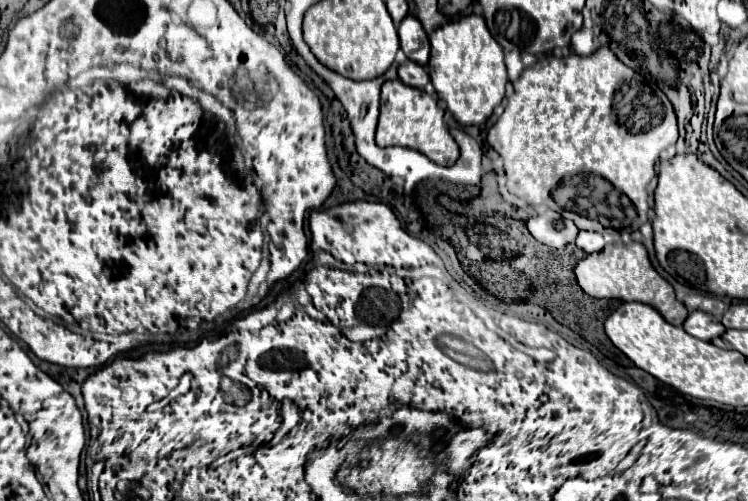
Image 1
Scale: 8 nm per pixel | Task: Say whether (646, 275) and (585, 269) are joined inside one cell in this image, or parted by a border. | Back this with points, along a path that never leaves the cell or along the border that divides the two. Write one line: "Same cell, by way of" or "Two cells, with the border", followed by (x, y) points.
Same cell, by way of (617, 274)

